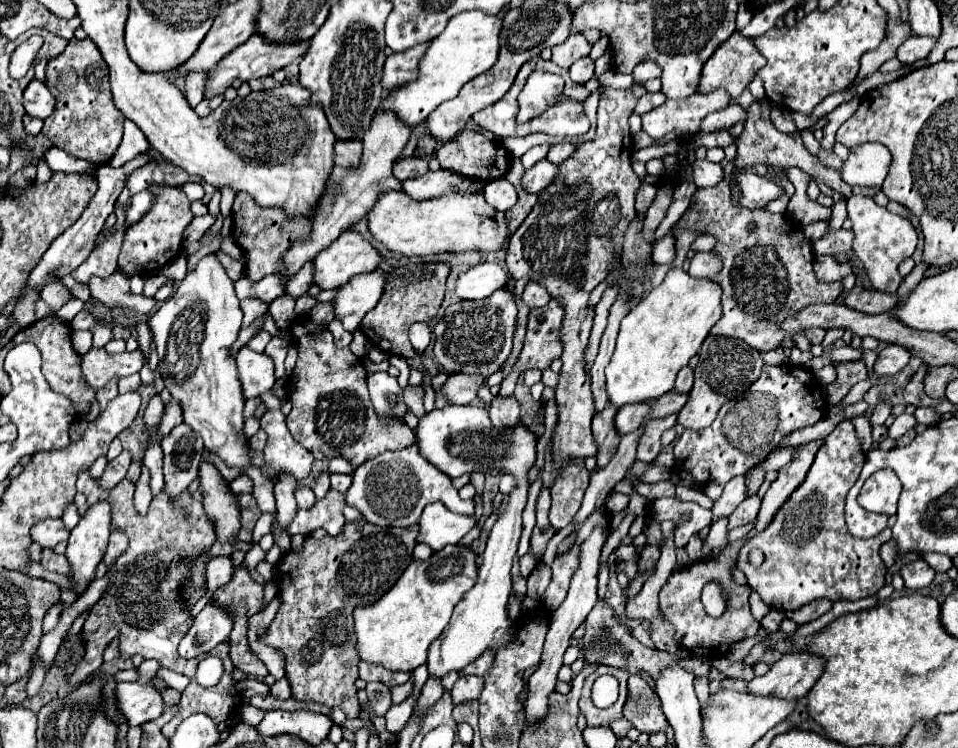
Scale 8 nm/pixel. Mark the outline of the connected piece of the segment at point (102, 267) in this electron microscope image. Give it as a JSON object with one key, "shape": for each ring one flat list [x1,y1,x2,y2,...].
{"shape":[[123,225,115,231,109,231,103,241,91,251,91,255,87,257,87,261,83,265,79,265,71,277,77,281,77,283,83,283,83,285,89,285,89,279,91,277,101,277,101,279,107,279,109,275,115,273,117,269,117,255,119,255,119,249,121,249,121,243,123,243,123,235,127,231,129,225]]}

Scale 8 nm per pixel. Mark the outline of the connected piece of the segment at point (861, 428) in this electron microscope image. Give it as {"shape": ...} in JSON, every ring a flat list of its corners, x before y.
{"shape":[[865,415,853,417,851,421,853,421,855,429,857,429,857,437,859,437,859,441,861,441,861,447,863,447,863,451,867,453,867,451,871,449,871,443,873,443,873,439,871,439,871,423,869,423,869,419,867,419]]}

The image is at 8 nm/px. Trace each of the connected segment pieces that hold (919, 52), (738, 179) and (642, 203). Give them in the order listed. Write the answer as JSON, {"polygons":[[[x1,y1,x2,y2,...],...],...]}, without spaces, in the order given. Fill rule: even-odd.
{"polygons":[[[911,35,905,43,901,43,897,47,897,55,895,57,903,65,911,65,911,63,915,63,919,59,925,59,929,55,929,51,933,49,935,41,937,39,933,39,933,37,915,37,915,35]],[[733,171,731,173,731,183,739,187,739,199,737,203,747,209,759,209,765,207,769,201,777,199,783,195,783,189,765,177,751,173,751,171]],[[642,182,635,197,635,208,640,214,644,214,657,194,657,186]]]}

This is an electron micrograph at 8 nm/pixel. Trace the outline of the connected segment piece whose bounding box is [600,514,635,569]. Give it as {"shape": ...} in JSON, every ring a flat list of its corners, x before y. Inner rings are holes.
{"shape":[[627,514,621,521,616,530,610,532,607,542,605,543,601,557,600,557,600,569,607,562,608,557,622,542,623,538,628,535,629,528,633,523,635,516]]}

